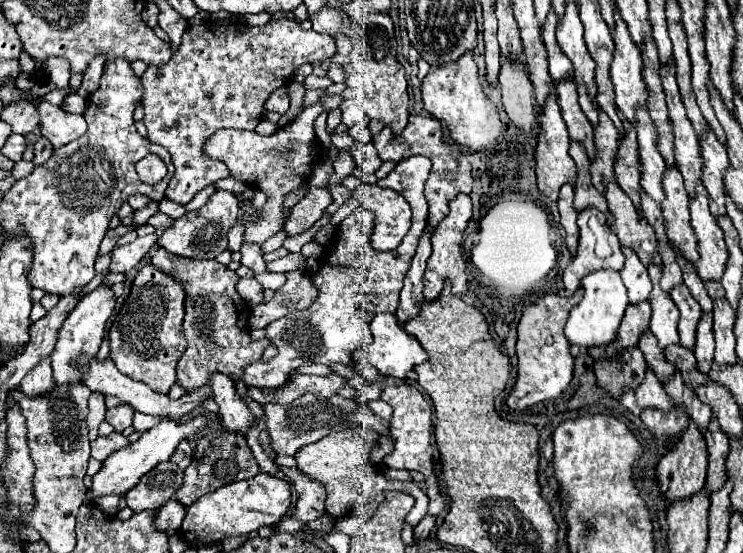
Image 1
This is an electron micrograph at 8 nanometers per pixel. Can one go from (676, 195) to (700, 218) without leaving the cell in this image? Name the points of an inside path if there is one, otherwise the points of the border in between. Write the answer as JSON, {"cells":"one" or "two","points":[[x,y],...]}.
{"cells":"two","points":[[690,197],[688,207],[688,209],[690,210],[690,223],[692,231],[694,232],[697,241],[698,250],[698,260],[693,263]]}

